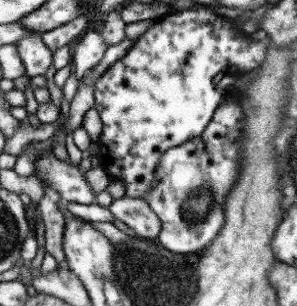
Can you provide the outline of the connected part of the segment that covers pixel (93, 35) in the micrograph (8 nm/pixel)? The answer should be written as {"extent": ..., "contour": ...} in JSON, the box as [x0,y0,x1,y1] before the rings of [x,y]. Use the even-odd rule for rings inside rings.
{"extent":[71,30,107,79],"contour":[[[100,30],[86,31],[72,45],[71,64],[76,77],[81,79],[93,69],[103,59],[103,53],[107,48],[107,42],[103,39]]]}

